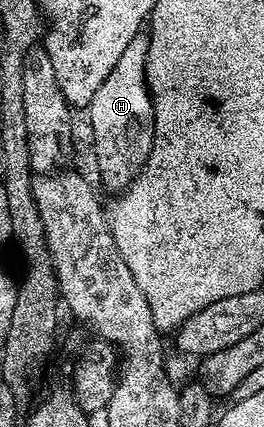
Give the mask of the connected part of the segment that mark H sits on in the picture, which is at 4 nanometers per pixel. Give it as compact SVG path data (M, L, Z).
M141 33L126 45L122 57L118 57L118 62L114 64L114 69L110 69L110 74L106 81L102 81L102 86L98 88L98 93L94 93L94 101L90 101L87 111L92 117L87 121L87 126L92 129L90 140L93 143L93 153L95 155L95 170L98 178L108 187L124 189L131 184L132 180L141 174L142 168L148 162L148 155L152 152L151 138L151 112L148 108L148 98L143 88L143 62L144 53L150 48L147 34Z

